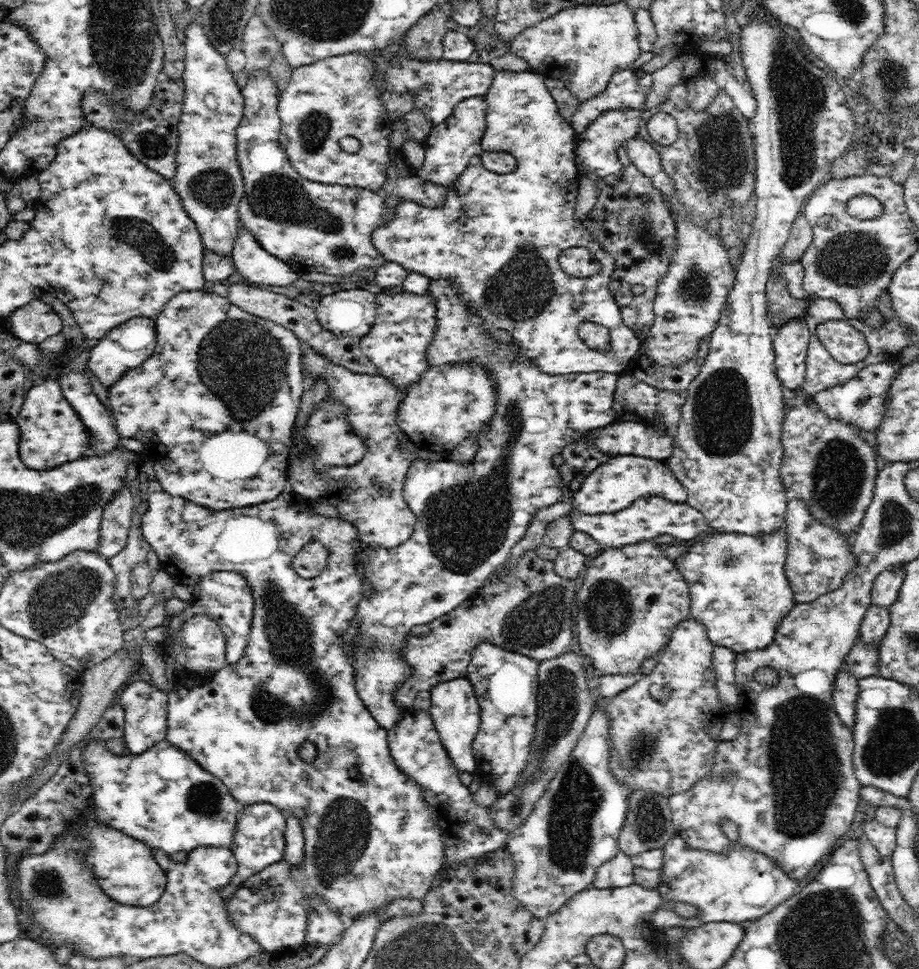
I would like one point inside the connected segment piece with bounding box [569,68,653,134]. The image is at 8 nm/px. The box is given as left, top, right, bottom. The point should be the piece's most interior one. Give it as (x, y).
(627, 89)

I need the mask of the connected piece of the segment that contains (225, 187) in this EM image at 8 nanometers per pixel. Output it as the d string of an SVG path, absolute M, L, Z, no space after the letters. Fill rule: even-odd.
M199 16L185 30L185 69L182 74L184 100L178 120L176 174L170 180L185 212L196 224L206 251L221 256L231 252L241 228L240 201L245 186L236 156L236 128L244 116L244 97L228 69L225 55L218 53L199 23Z

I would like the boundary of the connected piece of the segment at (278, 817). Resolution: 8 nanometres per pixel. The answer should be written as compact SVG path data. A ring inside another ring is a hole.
M260 802L241 807L234 838L229 846L237 859L237 873L229 883L239 885L263 868L274 863L283 862L286 827L287 818L273 804Z

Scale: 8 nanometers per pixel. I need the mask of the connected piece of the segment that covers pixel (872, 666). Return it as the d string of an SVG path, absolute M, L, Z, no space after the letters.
M861 636L856 640L856 644L850 648L850 652L846 654L846 660L844 660L846 668L857 680L879 675L877 662L877 648L868 646L861 639Z

